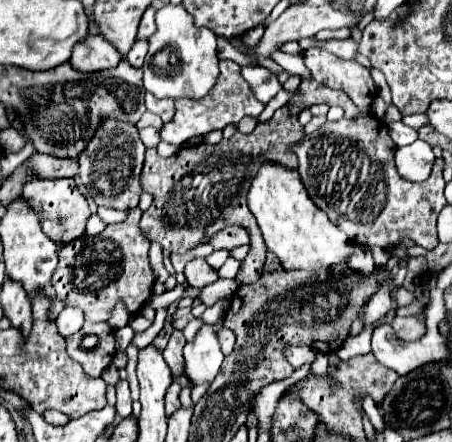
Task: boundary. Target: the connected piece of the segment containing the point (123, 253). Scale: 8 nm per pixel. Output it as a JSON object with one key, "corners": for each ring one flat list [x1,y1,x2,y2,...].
{"corners":[[140,206,128,208,128,218,118,224,108,224,98,236,80,236,68,244,60,244,58,248,58,266,52,274,52,288,56,298,64,302,64,306,78,306,84,310,88,322,104,322,110,318,110,310,118,300,124,300,130,314,136,314,152,296,152,270,148,264,148,240,138,230,138,220,142,216]]}

